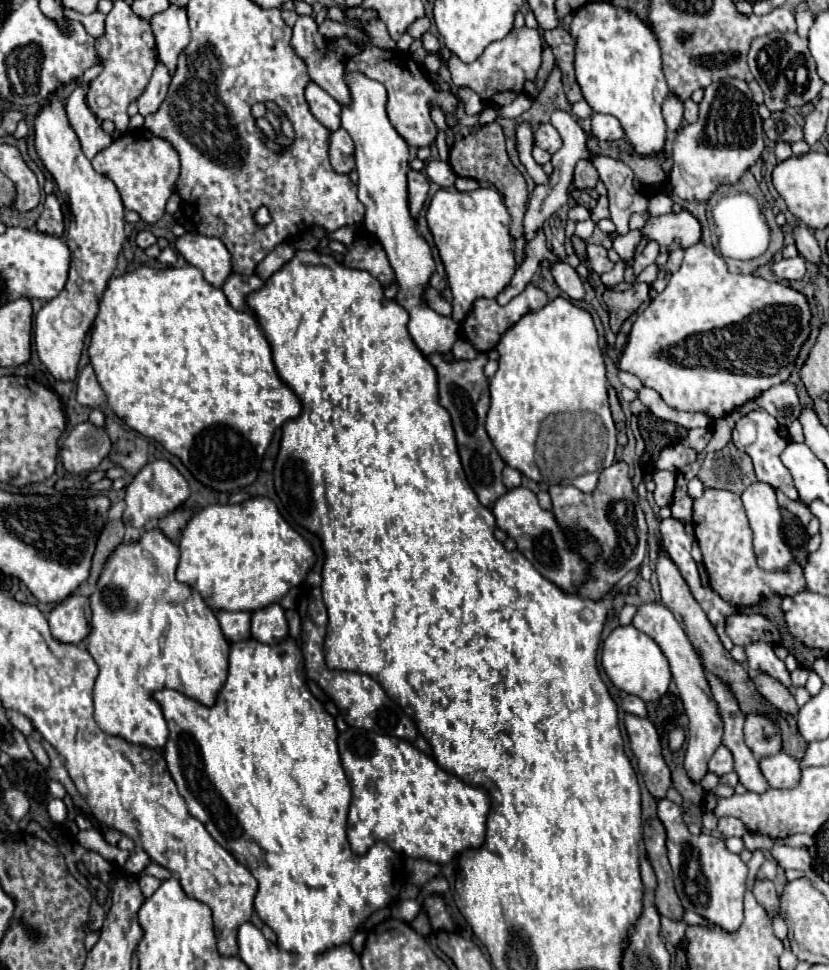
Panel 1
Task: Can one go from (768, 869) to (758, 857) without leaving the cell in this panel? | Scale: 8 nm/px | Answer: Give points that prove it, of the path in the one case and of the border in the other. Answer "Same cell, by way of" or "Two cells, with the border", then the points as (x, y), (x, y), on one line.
Two cells, with the border (756, 882), (756, 874), (758, 873), (758, 870), (760, 870), (760, 866), (764, 864), (768, 857)

